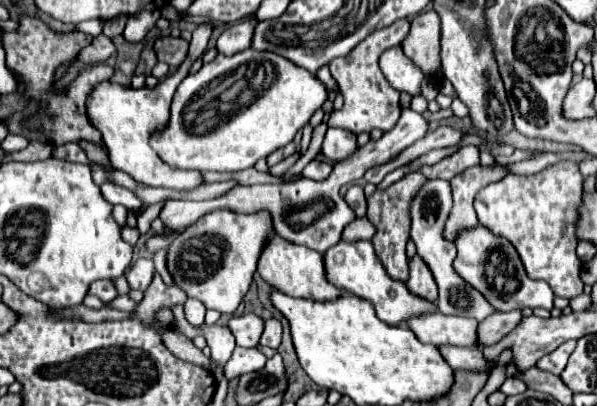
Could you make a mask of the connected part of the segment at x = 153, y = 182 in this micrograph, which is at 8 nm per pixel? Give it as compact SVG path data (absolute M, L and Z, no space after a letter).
M201 24L193 32L193 40L189 44L189 54L185 62L177 68L175 74L163 78L155 88L141 88L135 90L131 86L121 86L117 82L107 80L105 84L97 84L93 92L89 94L91 98L85 102L87 112L89 112L89 122L101 132L103 142L109 152L111 166L115 170L121 170L129 174L133 180L145 184L145 186L159 186L159 188L173 188L173 190L191 190L203 184L203 178L199 172L189 172L189 170L177 170L165 164L161 158L155 156L153 148L149 146L149 136L153 130L163 128L165 122L169 120L169 106L173 100L173 94L181 80L189 74L193 62L205 52L207 40L211 36L211 26Z

